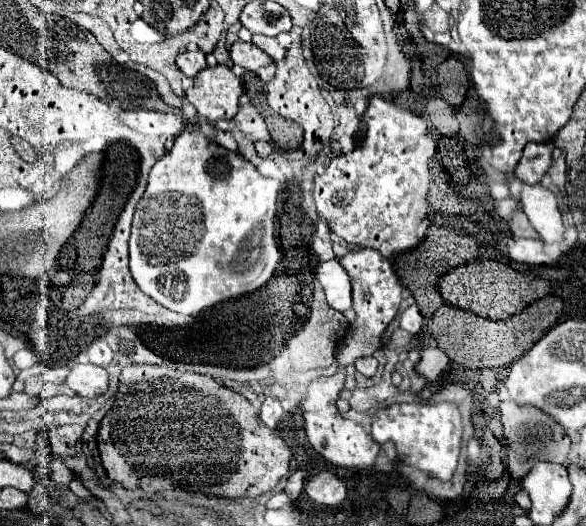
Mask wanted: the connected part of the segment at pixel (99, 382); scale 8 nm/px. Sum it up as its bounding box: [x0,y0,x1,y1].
[65,364,107,398]

